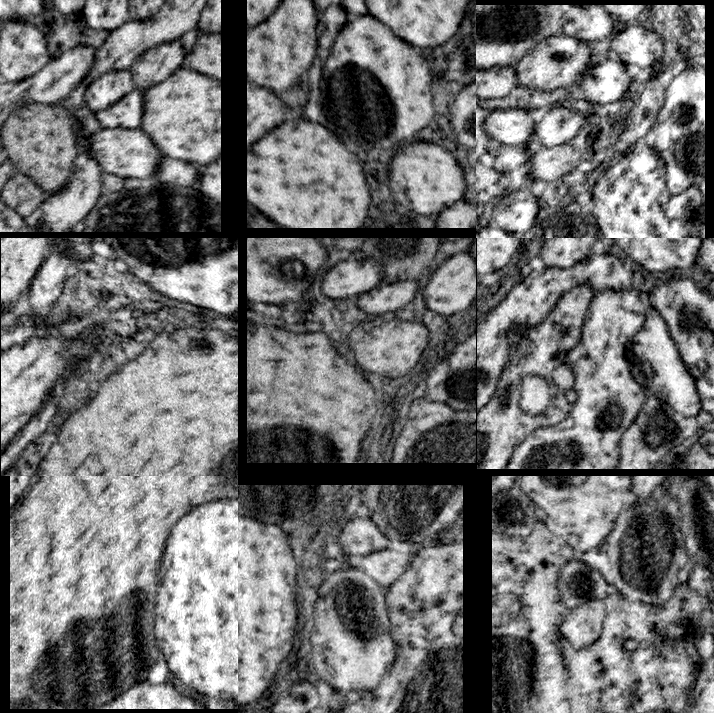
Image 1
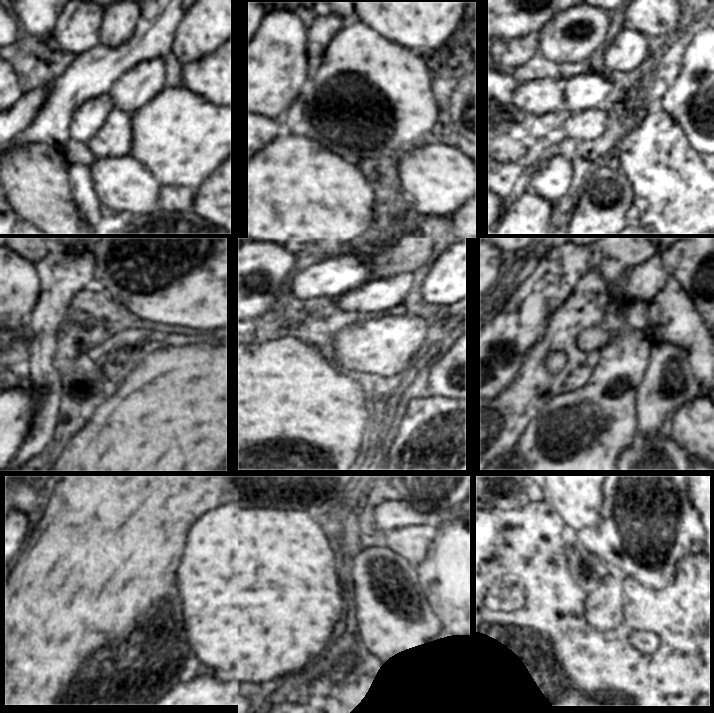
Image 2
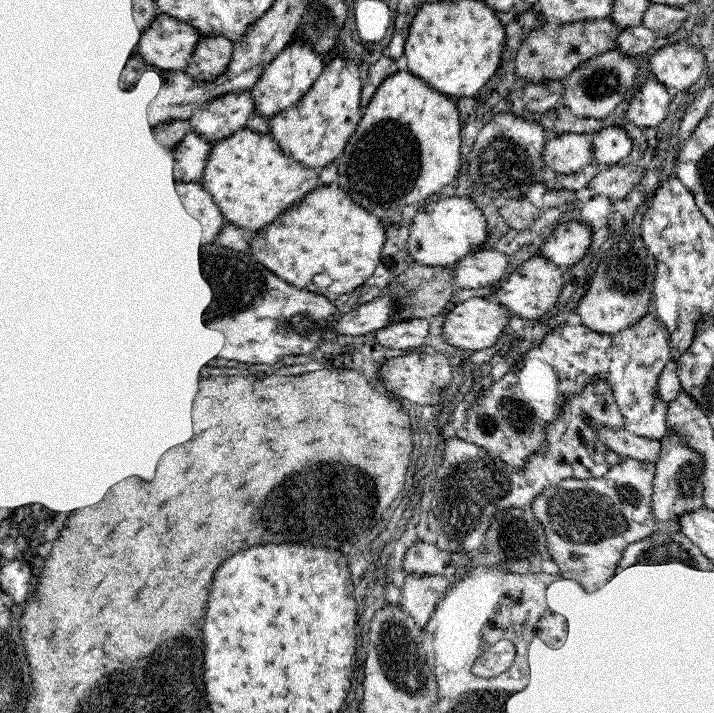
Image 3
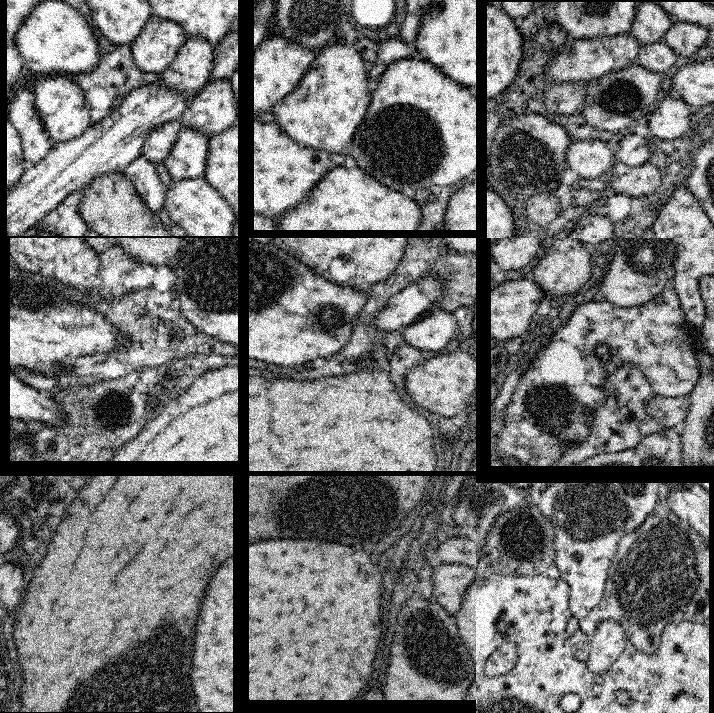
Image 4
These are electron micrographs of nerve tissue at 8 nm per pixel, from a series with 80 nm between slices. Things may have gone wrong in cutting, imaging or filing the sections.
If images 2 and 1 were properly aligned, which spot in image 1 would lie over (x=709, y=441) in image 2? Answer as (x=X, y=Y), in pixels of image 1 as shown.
(x=712, y=489)

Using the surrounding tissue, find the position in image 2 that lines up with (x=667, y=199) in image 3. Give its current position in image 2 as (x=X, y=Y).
(x=649, y=131)

